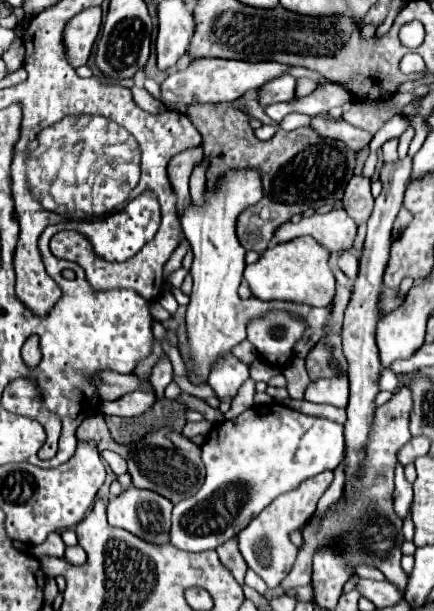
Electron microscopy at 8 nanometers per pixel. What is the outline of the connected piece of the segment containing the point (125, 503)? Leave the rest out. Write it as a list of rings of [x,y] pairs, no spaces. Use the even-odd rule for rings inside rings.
[[[132,486],[108,502],[108,524],[122,528],[122,530],[128,530],[130,534],[134,534],[134,536],[138,536],[150,544],[170,544],[172,508],[174,508],[172,502],[162,498],[160,494]]]

